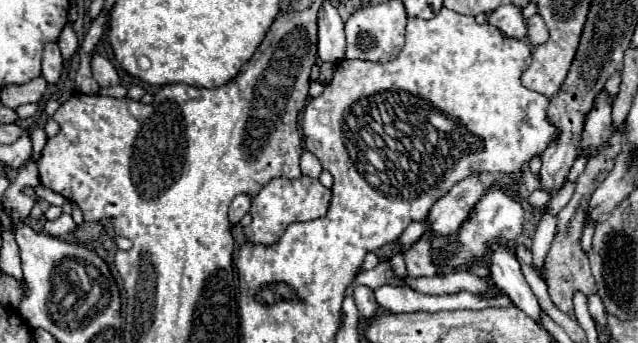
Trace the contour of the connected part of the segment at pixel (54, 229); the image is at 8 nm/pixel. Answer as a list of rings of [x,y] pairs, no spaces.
[[[61,214],[55,222],[45,222],[45,232],[51,236],[65,236],[75,228],[75,222],[69,214]]]

